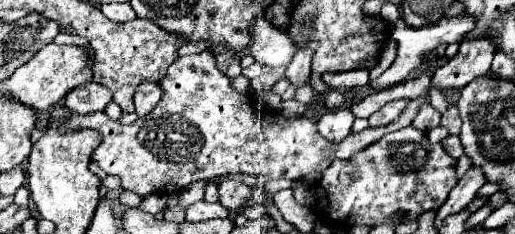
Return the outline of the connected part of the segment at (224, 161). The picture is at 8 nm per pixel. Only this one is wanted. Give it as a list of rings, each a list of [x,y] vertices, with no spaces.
[[[210,51],[198,55],[186,55],[176,59],[166,77],[160,81],[164,97],[152,113],[140,117],[132,125],[108,119],[106,113],[78,115],[66,107],[52,109],[52,121],[68,119],[64,129],[96,129],[102,133],[102,143],[94,151],[94,161],[108,175],[116,175],[122,181],[122,189],[130,189],[138,195],[148,193],[178,193],[194,181],[210,181],[226,173],[246,173],[264,179],[302,179],[308,173],[324,171],[334,159],[350,159],[370,143],[382,139],[390,131],[412,125],[422,103],[430,103],[430,95],[410,101],[406,111],[386,127],[368,127],[362,133],[348,135],[342,143],[326,141],[316,125],[308,117],[286,119],[280,113],[264,117],[254,107],[250,95],[240,95],[230,87],[230,79],[216,69],[216,61]]]

